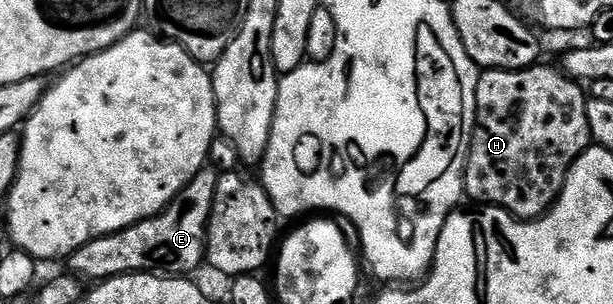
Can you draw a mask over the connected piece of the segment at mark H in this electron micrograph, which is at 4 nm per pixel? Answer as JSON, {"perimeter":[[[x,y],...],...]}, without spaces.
{"perimeter":[[[536,63],[530,69],[484,69],[477,83],[475,129],[471,132],[463,187],[466,196],[475,200],[472,202],[497,205],[516,219],[541,217],[554,205],[573,163],[593,141],[589,97],[584,86],[568,77],[562,68],[550,69],[543,64]]]}

